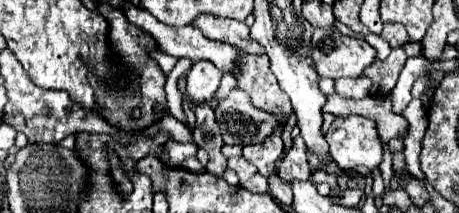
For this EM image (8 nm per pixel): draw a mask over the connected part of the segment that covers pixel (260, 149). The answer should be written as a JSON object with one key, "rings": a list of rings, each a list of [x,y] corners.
{"rings":[[[276,131],[272,137],[268,137],[264,143],[245,145],[242,155],[258,167],[258,173],[264,177],[270,177],[276,173],[276,161],[282,155],[284,143],[280,139],[282,131]]]}

